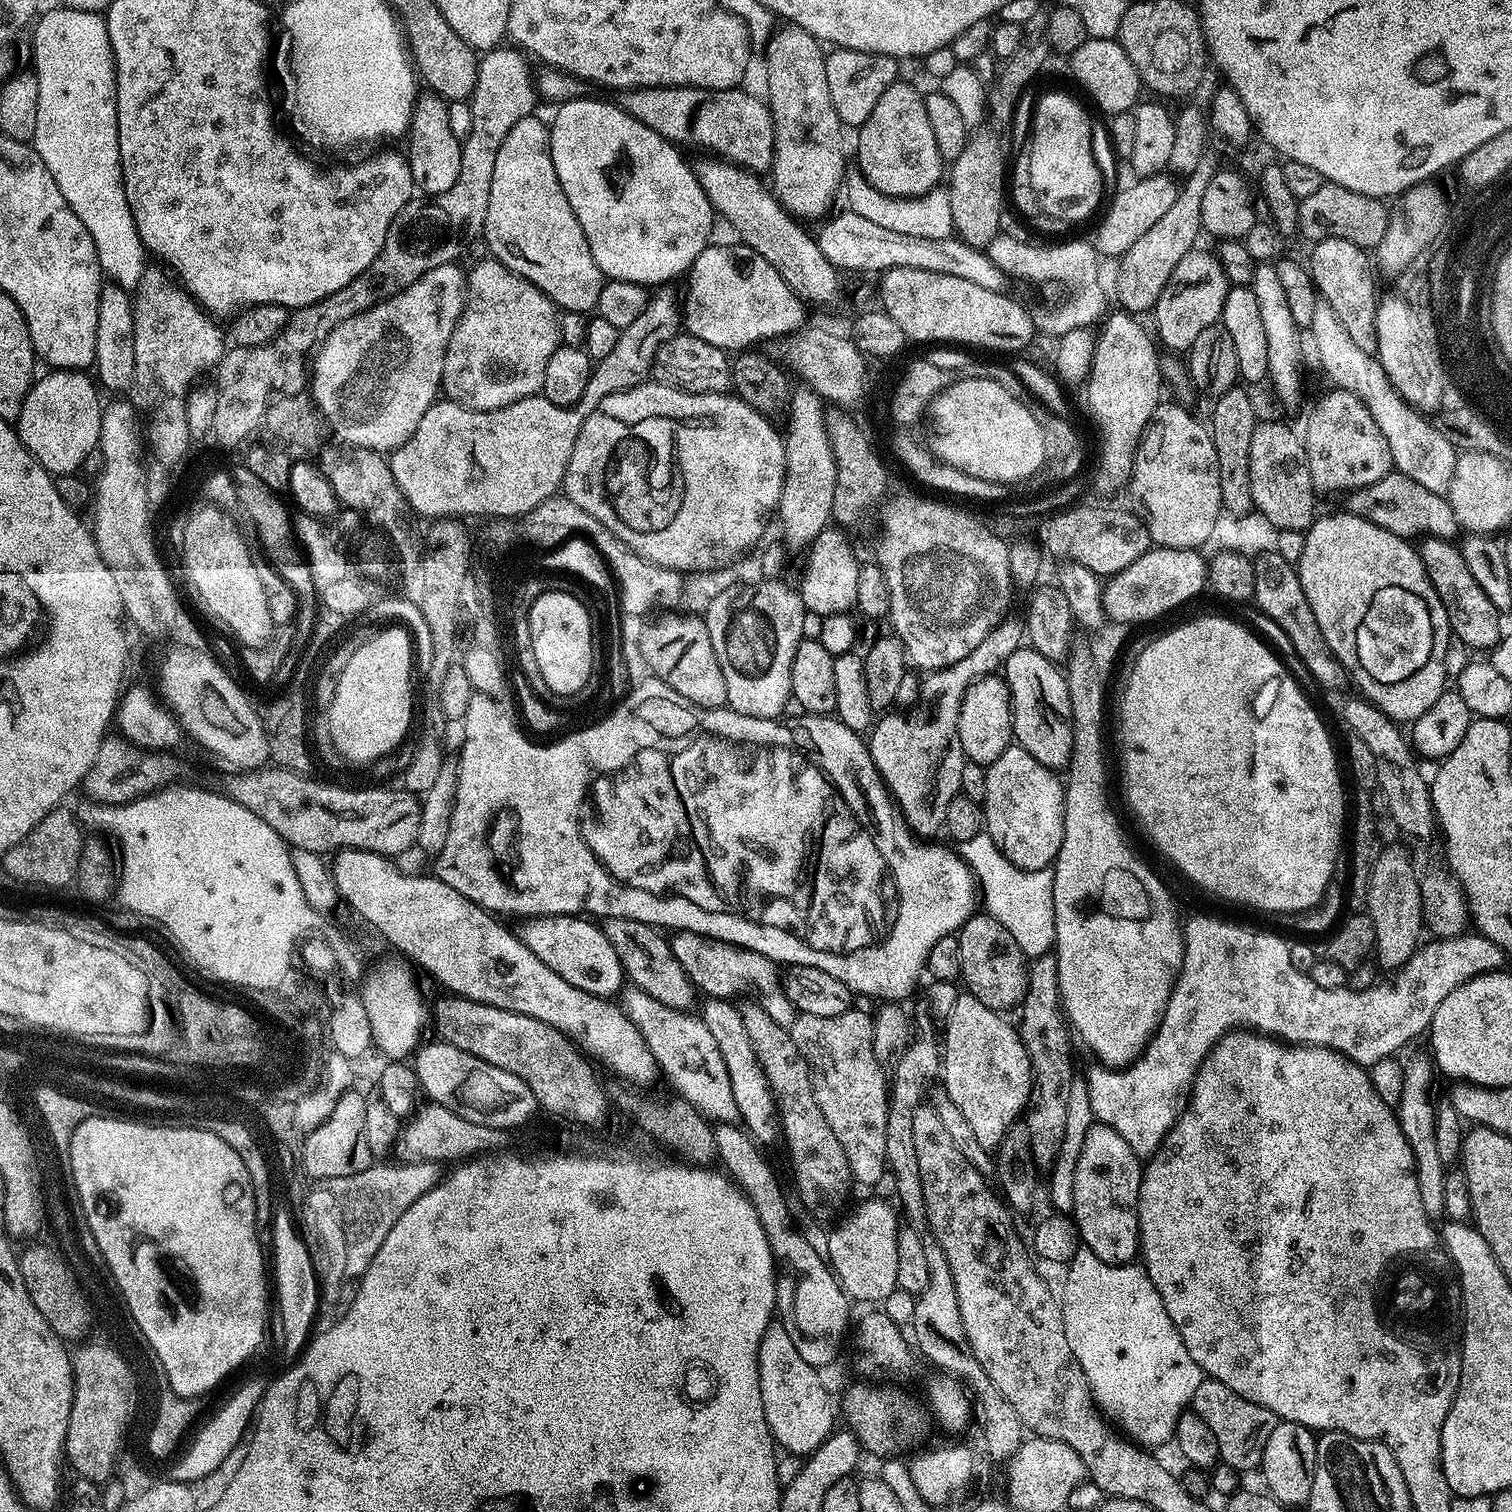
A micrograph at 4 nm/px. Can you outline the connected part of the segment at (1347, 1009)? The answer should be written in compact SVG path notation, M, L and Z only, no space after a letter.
M1212 916L1185 919L1182 931L1184 961L1180 967L1180 976L1176 979L1164 1017L1160 1019L1160 1026L1144 1048L1144 1053L1136 1063L1129 1064L1123 1070L1095 1066L1086 1072L1095 1119L1116 1130L1140 1158L1151 1156L1164 1140L1165 1134L1176 1124L1176 1119L1188 1103L1192 1080L1196 1077L1200 1063L1233 1026L1255 1030L1289 1044L1332 1048L1350 1057L1355 1064L1371 1066L1386 1056L1394 1056L1403 1044L1410 1043L1415 1036L1423 1032L1425 1035L1431 1029L1438 1006L1442 1006L1442 998L1446 998L1450 990L1462 986L1475 976L1481 976L1483 972L1497 971L1503 965L1500 963L1506 960L1502 948L1490 942L1490 938L1479 934L1432 938L1429 944L1421 943L1412 957L1391 973L1392 980L1372 984L1369 988L1345 986L1325 990L1312 980L1307 971L1296 968L1294 962L1290 962L1287 943L1268 944L1268 936L1264 932L1251 932L1248 928L1215 920Z

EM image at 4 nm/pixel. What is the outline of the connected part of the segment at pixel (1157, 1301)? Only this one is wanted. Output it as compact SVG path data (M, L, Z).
M1085 1246L1078 1248L1066 1264L1066 1270L1064 1293L1061 1291L1058 1296L1066 1326L1066 1342L1070 1342L1070 1350L1074 1350L1086 1374L1086 1382L1101 1413L1115 1421L1141 1446L1164 1444L1167 1440L1169 1443L1176 1435L1180 1416L1191 1405L1194 1390L1202 1386L1206 1377L1198 1362L1190 1358L1182 1334L1178 1334L1174 1322L1170 1322L1162 1298L1154 1290L1154 1282L1150 1282L1148 1273L1139 1263L1107 1265Z

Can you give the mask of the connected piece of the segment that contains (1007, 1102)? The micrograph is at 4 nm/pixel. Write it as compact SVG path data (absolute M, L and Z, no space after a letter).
M961 991L958 1002L950 1010L950 1014L942 1022L944 1028L944 1044L942 1040L942 1081L946 1100L958 1106L963 1117L967 1119L973 1132L977 1149L990 1148L996 1150L1003 1136L1016 1120L1025 1115L1029 1107L1032 1090L1032 1072L1030 1058L1027 1057L1026 1046L1020 1041L1019 1031L1001 1013L990 1010L978 1002L968 991Z

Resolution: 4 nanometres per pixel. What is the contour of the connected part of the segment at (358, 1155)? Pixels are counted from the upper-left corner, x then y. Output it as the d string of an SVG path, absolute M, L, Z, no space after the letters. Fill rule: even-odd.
M360 1090L345 1092L334 1106L333 1113L314 1129L304 1140L302 1168L308 1171L313 1181L330 1178L346 1178L346 1174L358 1174L374 1162L370 1146L366 1143L365 1093Z

